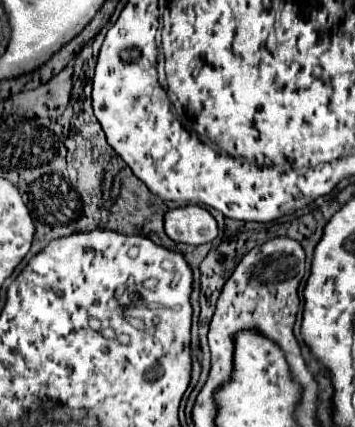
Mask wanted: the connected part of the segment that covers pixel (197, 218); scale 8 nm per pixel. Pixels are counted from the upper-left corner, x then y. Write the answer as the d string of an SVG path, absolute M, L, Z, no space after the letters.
M200 205L170 209L164 215L164 229L170 239L190 245L210 243L218 235L216 219Z

